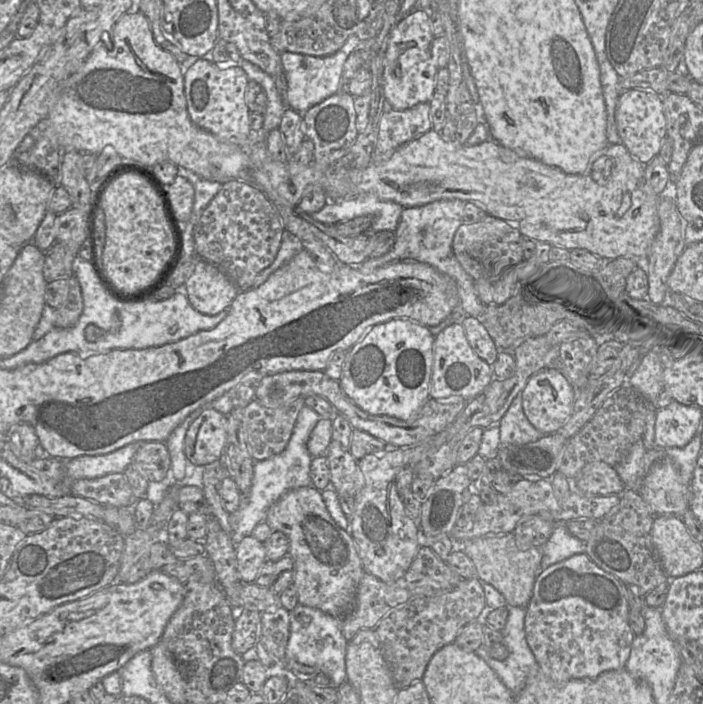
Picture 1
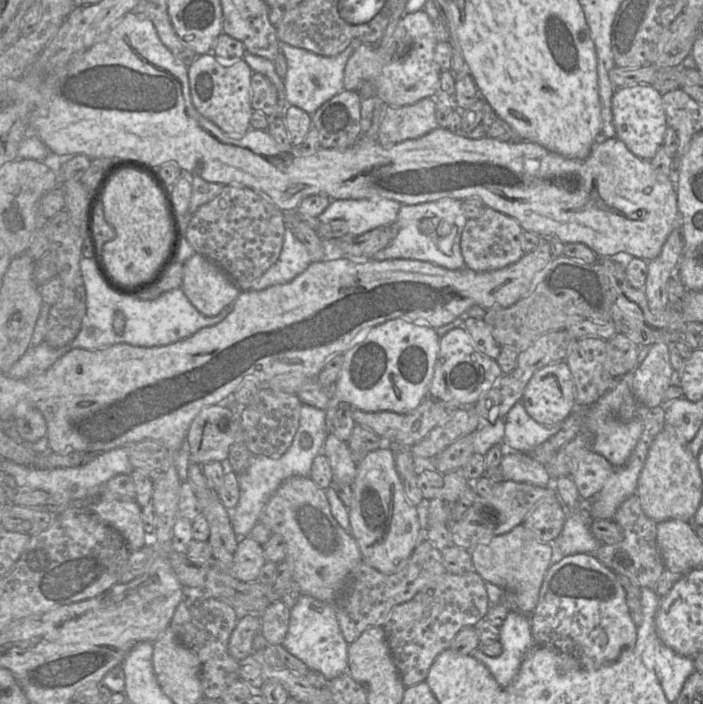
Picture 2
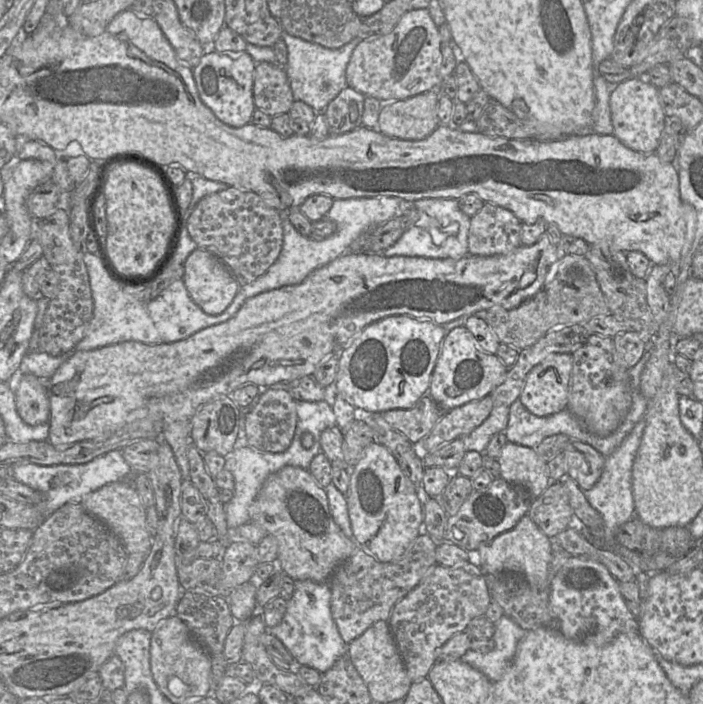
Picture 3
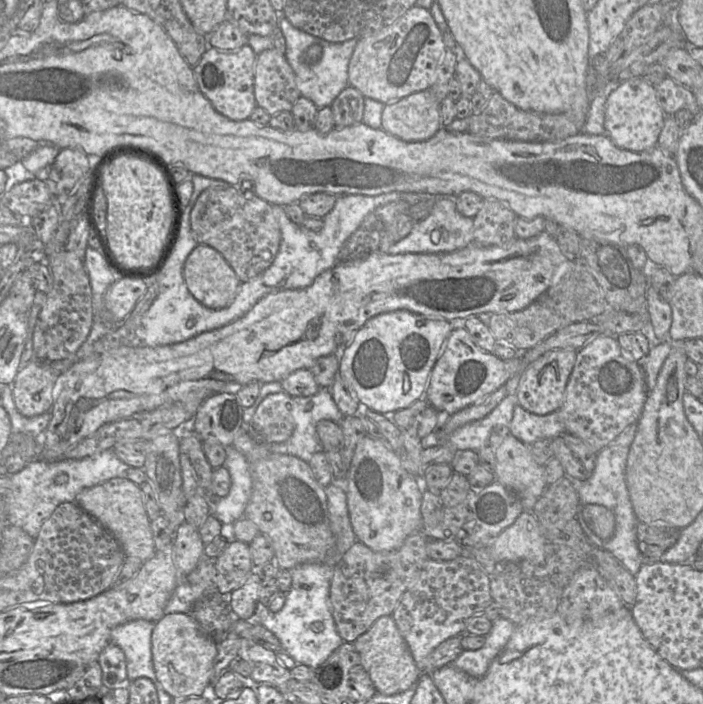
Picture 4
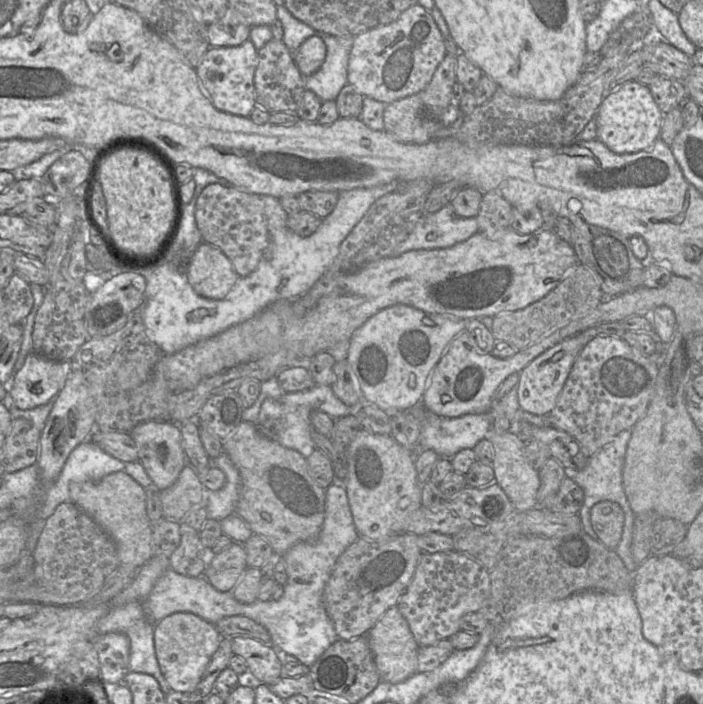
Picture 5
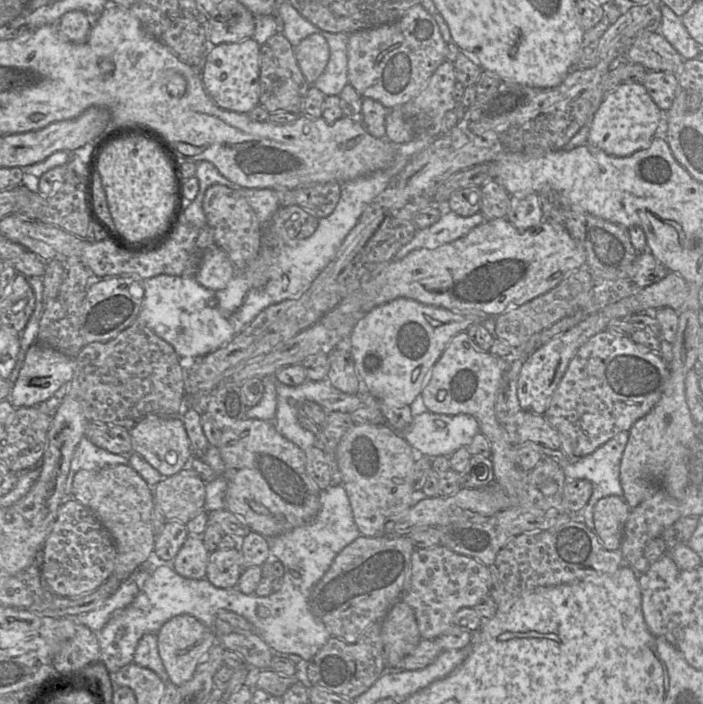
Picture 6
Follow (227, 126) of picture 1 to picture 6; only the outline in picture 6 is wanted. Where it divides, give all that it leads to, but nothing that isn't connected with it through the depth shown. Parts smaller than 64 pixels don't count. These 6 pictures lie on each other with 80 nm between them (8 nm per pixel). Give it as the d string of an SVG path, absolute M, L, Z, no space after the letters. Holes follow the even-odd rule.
M253 38L210 46L200 67L200 76L204 88L219 108L248 114L259 104L260 47Z

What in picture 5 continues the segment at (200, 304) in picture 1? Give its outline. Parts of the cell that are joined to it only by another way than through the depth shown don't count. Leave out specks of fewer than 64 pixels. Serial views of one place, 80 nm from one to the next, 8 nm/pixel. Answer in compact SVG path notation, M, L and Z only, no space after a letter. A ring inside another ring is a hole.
M203 241L191 255L185 273L194 291L212 300L223 299L239 277L228 257Z

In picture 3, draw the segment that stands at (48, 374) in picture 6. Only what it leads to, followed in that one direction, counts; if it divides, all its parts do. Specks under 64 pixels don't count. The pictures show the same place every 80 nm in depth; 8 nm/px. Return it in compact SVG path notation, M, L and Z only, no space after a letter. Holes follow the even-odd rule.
M22 375L14 384L14 394L17 412L26 424L36 426L49 421L50 401L43 379Z

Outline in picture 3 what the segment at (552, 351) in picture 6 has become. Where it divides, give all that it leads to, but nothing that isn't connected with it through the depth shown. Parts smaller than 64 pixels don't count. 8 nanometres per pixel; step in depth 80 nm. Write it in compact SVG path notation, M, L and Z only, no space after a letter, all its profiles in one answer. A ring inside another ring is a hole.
M550 354L530 370L519 399L537 416L567 409L571 373L572 354Z

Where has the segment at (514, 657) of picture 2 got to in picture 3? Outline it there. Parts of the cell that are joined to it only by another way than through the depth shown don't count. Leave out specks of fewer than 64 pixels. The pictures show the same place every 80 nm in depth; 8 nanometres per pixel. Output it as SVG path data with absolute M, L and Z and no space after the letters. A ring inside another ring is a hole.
M506 615L495 622L494 626L493 650L482 653L469 649L461 657L461 660L482 672L491 682L497 682L503 677L516 654L520 640L527 632Z

